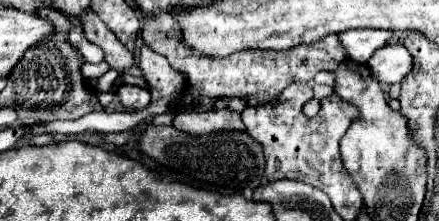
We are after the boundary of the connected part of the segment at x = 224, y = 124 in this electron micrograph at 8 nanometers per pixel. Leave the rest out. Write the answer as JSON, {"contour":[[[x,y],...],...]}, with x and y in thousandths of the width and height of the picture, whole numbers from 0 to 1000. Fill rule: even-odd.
{"contour":[[[508,489],[508,498],[476,498],[476,507],[403,507],[394,534],[394,570],[403,588],[431,606],[476,606],[494,588],[558,588],[554,543],[540,507]]]}

